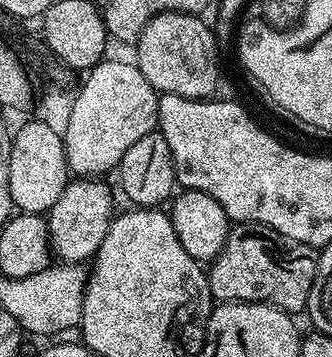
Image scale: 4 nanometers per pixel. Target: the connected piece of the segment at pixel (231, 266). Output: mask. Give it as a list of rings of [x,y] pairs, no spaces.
[[[239,222],[228,231],[225,244],[210,261],[207,272],[207,284],[211,287],[211,299],[215,302],[234,302],[244,300],[245,303],[272,304],[275,308],[282,308],[288,314],[306,309],[307,295],[313,286],[315,277],[316,249],[305,242],[297,242],[293,238],[285,238],[285,234],[277,234],[277,230],[267,228],[263,224],[249,224]]]

